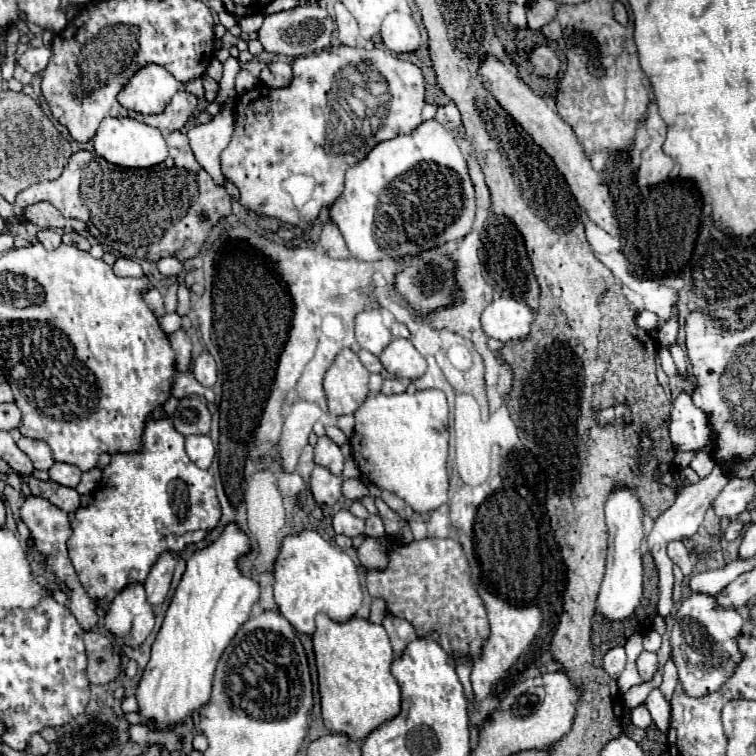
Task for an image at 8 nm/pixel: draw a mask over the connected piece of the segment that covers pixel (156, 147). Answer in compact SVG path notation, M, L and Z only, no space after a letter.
M104 119L92 139L94 151L106 161L120 167L152 167L168 157L168 147L162 133L156 127L140 123L136 119Z

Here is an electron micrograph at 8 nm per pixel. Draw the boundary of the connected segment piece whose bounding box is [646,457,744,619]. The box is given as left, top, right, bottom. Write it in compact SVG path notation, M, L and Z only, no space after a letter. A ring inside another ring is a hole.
M732 457L732 461L716 461L714 471L712 471L708 477L700 479L698 483L686 485L686 487L678 493L674 505L656 519L654 529L650 531L650 535L648 535L646 541L648 541L650 553L652 553L654 561L656 561L658 573L660 573L660 599L658 599L658 607L656 607L660 617L666 619L666 617L672 613L672 607L674 607L674 601L672 601L672 587L674 587L672 565L674 565L674 563L672 563L670 557L666 555L666 545L668 545L670 541L682 541L682 539L686 539L686 537L692 537L692 535L698 531L698 527L702 525L704 515L706 515L706 511L710 509L714 497L718 497L718 493L726 487L726 483L732 479L732 469L736 469L740 463L744 463L744 457Z

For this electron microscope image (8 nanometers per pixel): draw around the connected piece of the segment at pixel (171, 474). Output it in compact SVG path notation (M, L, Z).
M172 417L148 421L138 453L114 453L94 491L94 501L72 519L68 555L82 587L96 601L112 601L130 581L144 581L162 551L180 555L188 543L202 541L220 521L220 503L210 471L196 467L184 451L184 437L174 429Z

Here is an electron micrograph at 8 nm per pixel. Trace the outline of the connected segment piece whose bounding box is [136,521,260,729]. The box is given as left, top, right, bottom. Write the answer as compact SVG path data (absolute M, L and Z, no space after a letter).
M230 521L216 541L208 543L204 549L198 549L188 557L186 571L174 591L164 623L152 645L152 657L144 669L142 681L136 691L140 713L156 721L150 727L156 727L156 729L174 727L176 723L182 723L188 715L192 715L210 699L212 677L214 677L218 657L222 655L226 645L232 641L234 633L250 617L252 607L260 597L260 585L252 577L242 575L242 571L238 569L240 557L248 553L250 553L250 537L244 535L244 531L238 527L236 521Z

